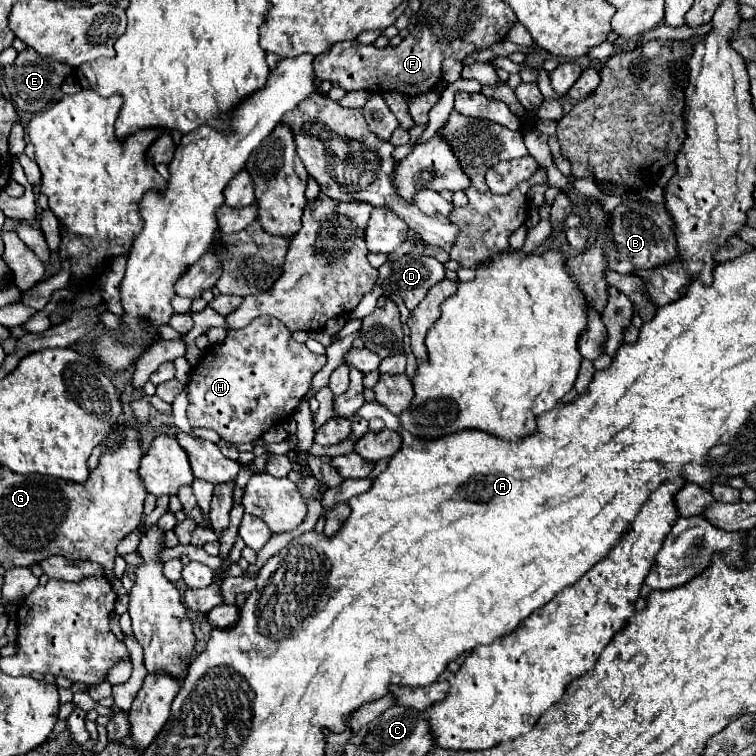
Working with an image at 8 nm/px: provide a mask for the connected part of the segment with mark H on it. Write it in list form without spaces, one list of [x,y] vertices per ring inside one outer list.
[[[260,316],[240,330],[228,330],[226,342],[208,348],[202,362],[190,374],[190,426],[210,428],[234,444],[254,442],[294,412],[310,390],[312,376],[324,364],[326,356],[312,354],[272,316]]]

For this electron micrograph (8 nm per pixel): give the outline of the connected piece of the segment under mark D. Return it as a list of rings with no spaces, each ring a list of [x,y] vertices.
[[[414,248],[414,250],[406,252],[404,256],[396,258],[396,260],[386,260],[378,268],[378,280],[374,284],[372,294],[374,296],[380,296],[380,294],[386,294],[386,296],[396,294],[396,296],[402,298],[402,302],[406,304],[408,310],[414,310],[424,300],[424,296],[428,294],[428,290],[434,284],[438,284],[442,278],[444,278],[444,266],[434,256],[428,256],[424,252],[424,248]]]

